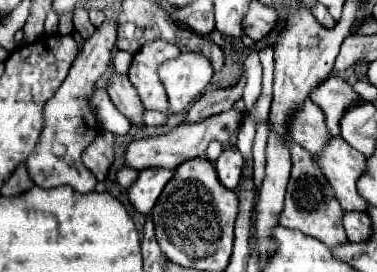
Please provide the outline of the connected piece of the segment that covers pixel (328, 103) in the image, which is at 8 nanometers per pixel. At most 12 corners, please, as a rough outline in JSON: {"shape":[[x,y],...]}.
{"shape":[[335,75],[311,91],[331,135],[339,135],[343,111],[359,95]]}

